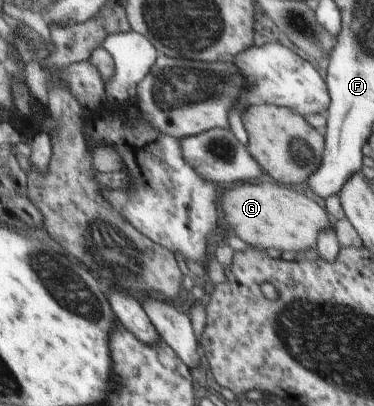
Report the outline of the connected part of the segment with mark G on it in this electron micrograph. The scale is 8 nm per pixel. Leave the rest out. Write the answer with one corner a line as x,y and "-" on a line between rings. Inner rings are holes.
242,181
240,185
230,186
224,191
221,199
226,223
234,229
234,233
248,245
262,247
264,249
274,247
284,253
292,251
304,251
310,247
316,248
317,233
320,230
336,227
336,219
332,219
327,210
327,203
312,193
300,191
300,186
286,187
285,183
252,183

